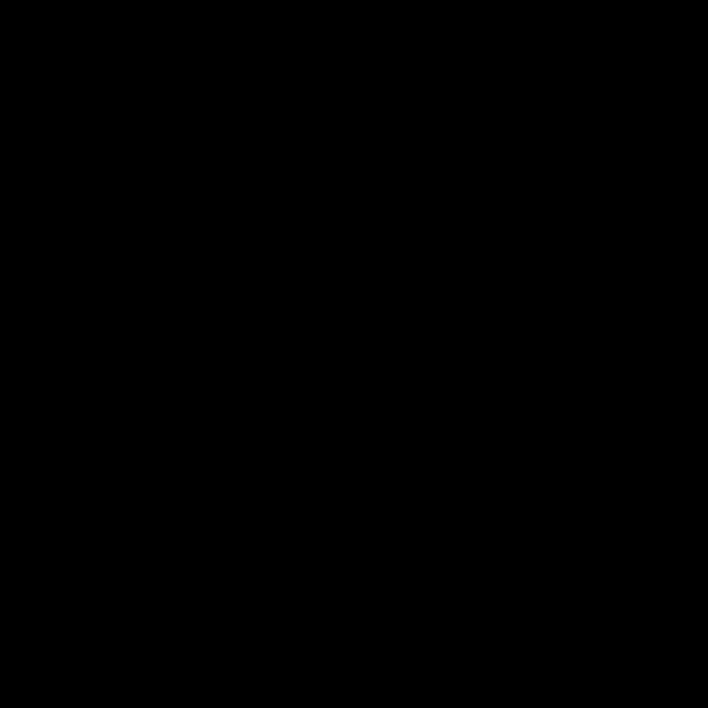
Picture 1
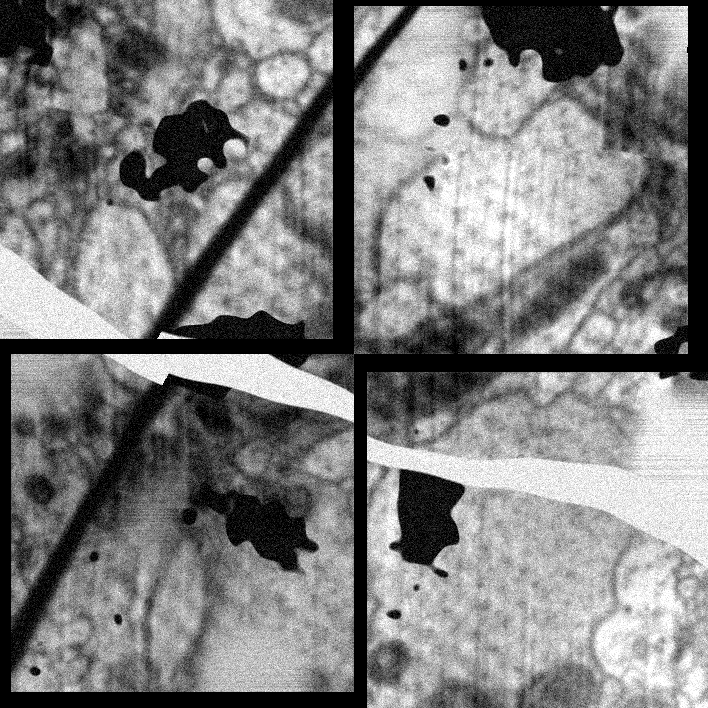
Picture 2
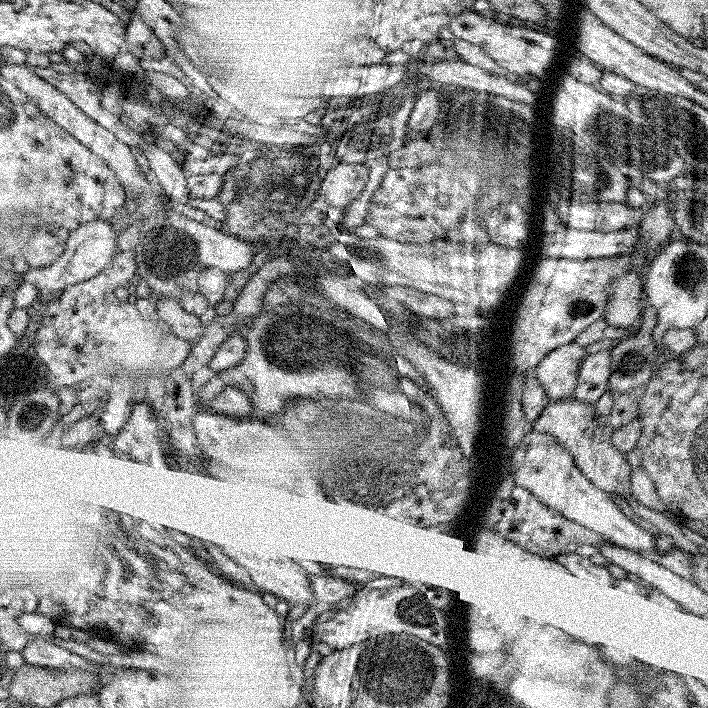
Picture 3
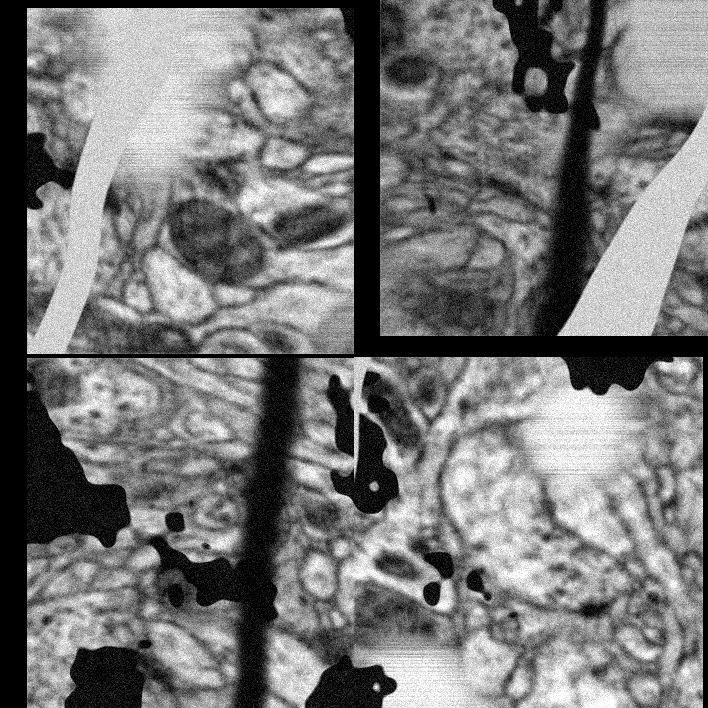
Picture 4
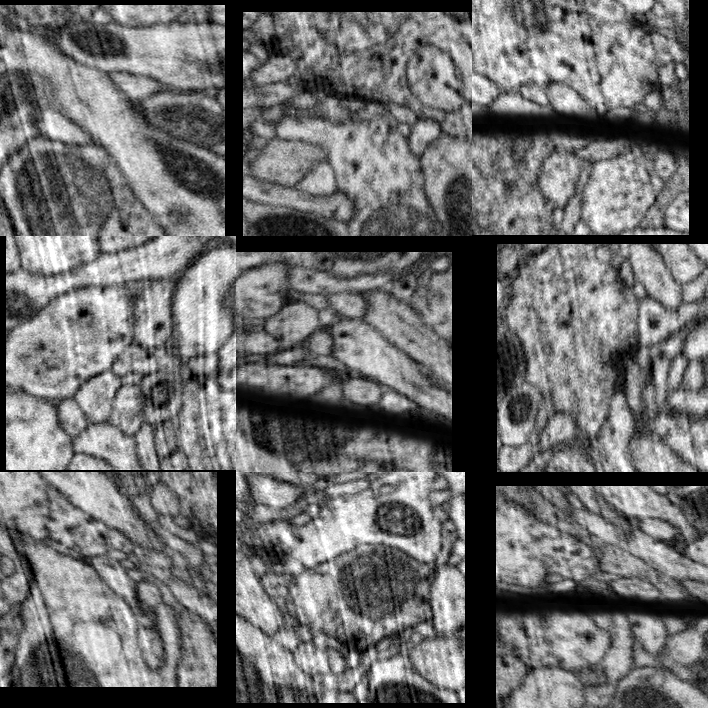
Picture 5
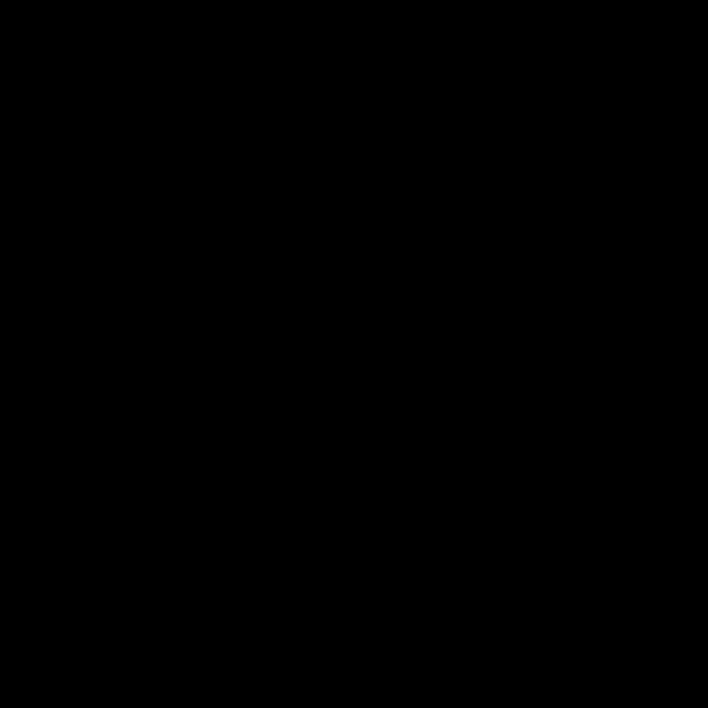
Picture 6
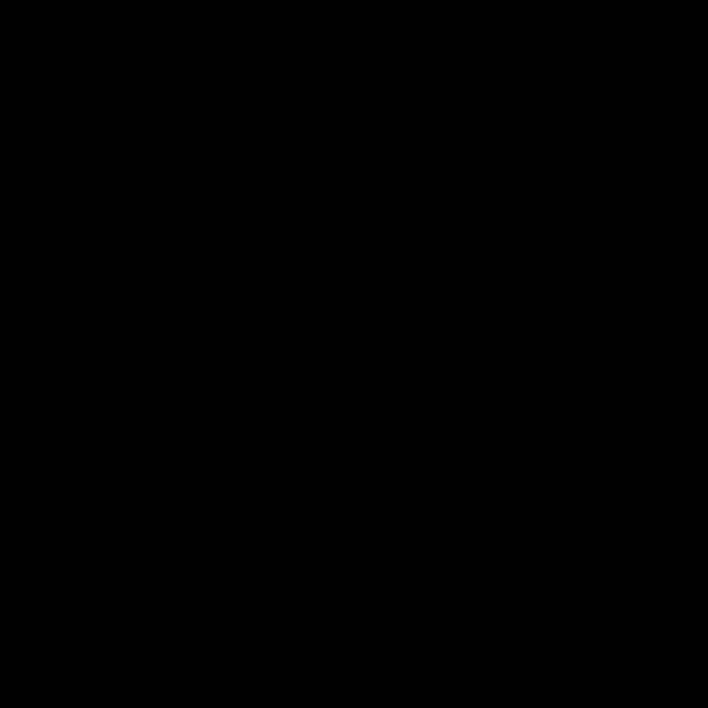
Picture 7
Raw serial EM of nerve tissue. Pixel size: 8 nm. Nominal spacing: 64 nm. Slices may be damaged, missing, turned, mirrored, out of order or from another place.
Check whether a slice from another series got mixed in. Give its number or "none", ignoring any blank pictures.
2

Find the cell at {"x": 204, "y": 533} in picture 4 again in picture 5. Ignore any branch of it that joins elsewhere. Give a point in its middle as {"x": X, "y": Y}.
{"x": 687, "y": 649}

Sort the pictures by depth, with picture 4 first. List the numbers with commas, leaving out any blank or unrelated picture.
4, 5, 3

